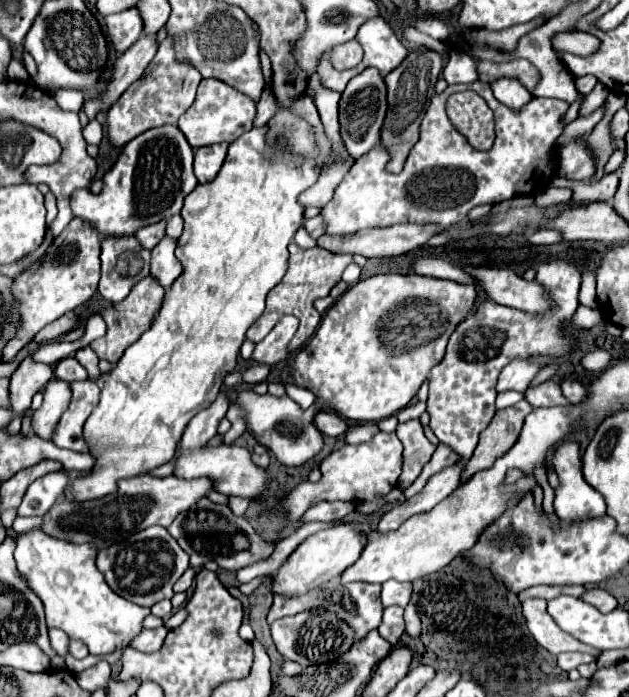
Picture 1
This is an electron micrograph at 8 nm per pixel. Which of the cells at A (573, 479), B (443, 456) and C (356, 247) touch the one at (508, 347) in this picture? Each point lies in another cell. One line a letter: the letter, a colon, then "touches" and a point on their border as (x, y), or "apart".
A: apart
B: touches (451, 449)
C: apart

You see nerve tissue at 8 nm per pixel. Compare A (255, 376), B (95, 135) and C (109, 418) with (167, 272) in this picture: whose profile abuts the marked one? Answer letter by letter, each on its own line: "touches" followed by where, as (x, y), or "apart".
A: apart
B: apart
C: touches (180, 263)

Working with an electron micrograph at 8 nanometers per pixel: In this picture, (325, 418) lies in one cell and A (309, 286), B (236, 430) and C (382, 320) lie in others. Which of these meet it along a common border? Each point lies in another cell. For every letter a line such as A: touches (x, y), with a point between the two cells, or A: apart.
A: apart
B: apart
C: touches (334, 411)

